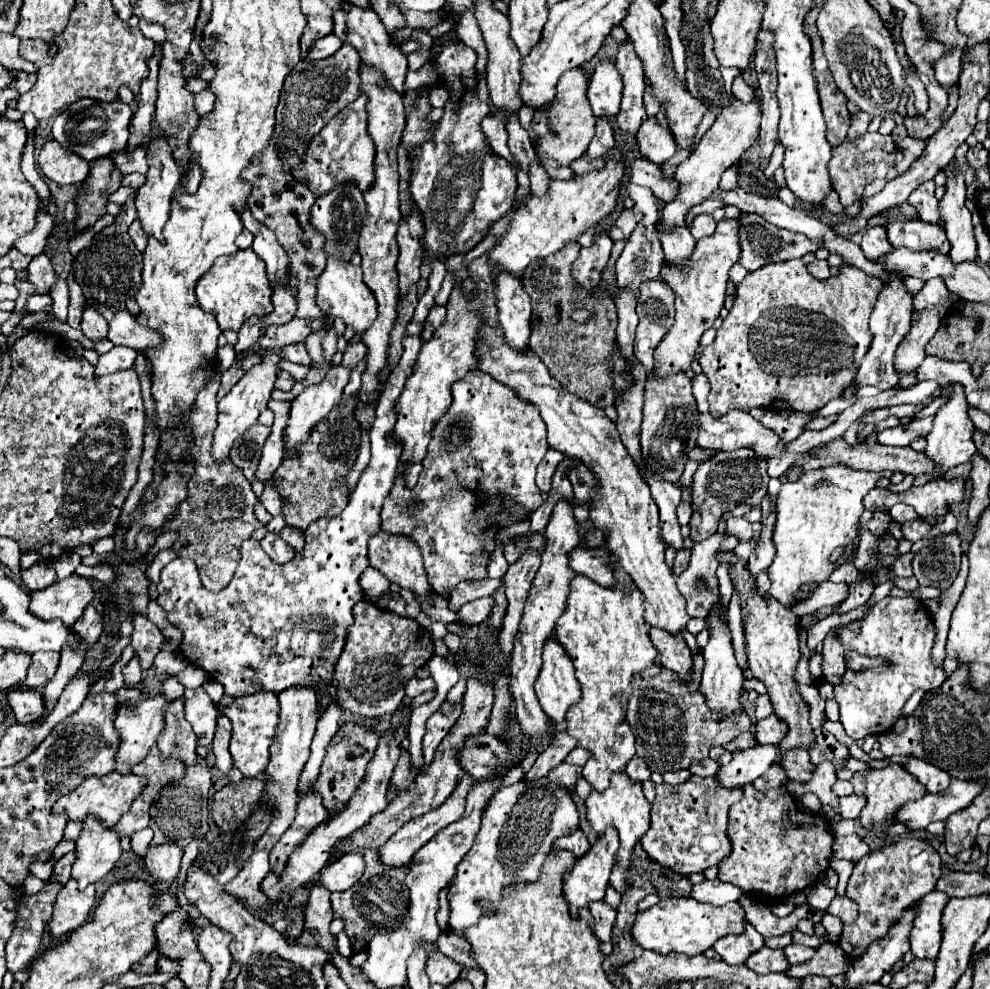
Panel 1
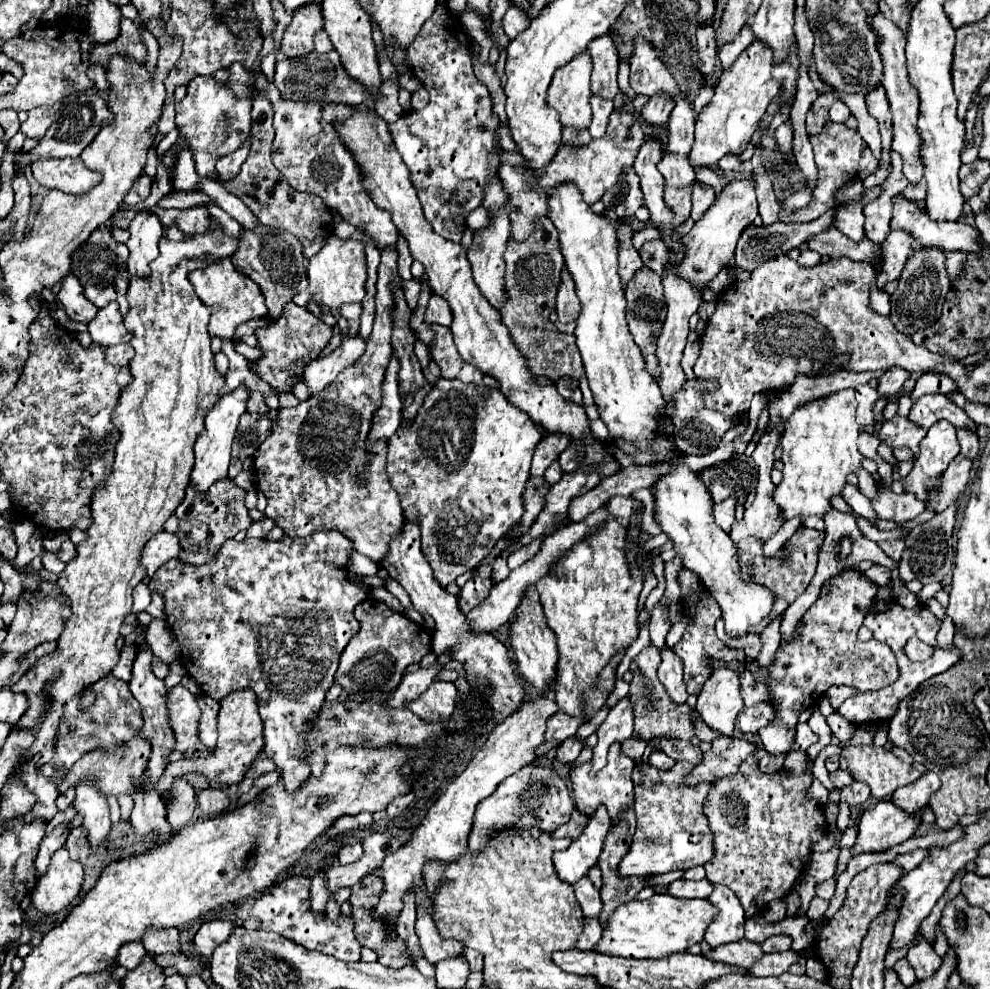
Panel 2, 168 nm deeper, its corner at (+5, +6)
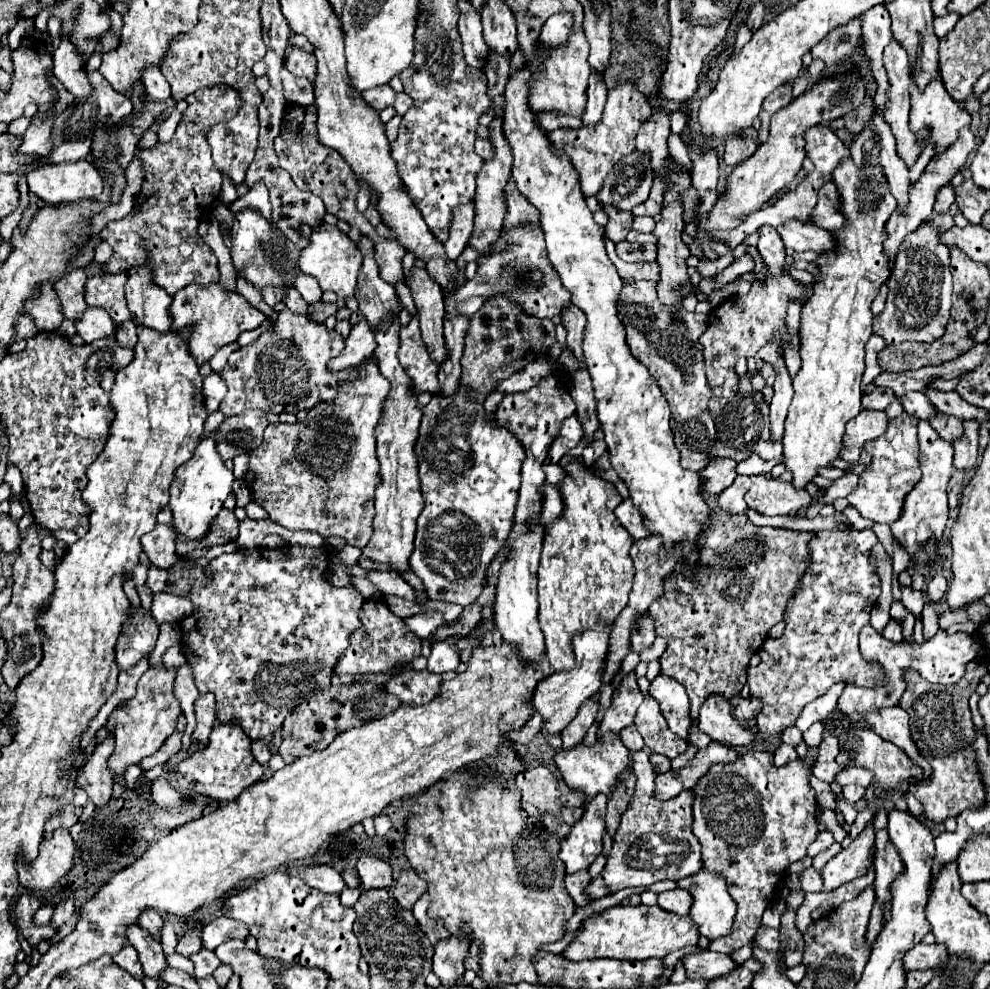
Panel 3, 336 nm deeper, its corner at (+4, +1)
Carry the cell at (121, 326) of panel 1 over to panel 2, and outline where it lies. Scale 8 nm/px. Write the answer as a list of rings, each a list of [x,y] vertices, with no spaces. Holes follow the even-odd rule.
[[[111,301],[107,307],[99,309],[97,317],[87,327],[89,327],[89,335],[93,337],[93,341],[103,345],[103,347],[129,343],[133,337],[125,329],[123,315],[119,313],[119,305],[115,301]]]

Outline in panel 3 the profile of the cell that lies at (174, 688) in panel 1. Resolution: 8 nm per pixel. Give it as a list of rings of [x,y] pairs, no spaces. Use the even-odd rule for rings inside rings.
[[[180,646],[170,647],[163,655],[163,664],[167,667],[179,669],[185,662],[186,658]]]

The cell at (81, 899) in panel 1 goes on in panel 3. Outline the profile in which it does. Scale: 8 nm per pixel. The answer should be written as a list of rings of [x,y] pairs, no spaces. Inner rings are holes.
[[[54,830],[50,840],[42,840],[38,858],[34,862],[18,860],[20,884],[30,890],[50,890],[60,878],[68,874],[74,858],[74,842],[68,830]]]

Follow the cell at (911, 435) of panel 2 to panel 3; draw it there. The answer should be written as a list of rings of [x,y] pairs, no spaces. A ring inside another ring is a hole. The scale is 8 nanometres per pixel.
[[[902,412],[902,416],[892,418],[888,422],[888,430],[876,438],[866,442],[866,452],[872,456],[870,466],[858,476],[858,486],[852,494],[848,494],[848,502],[868,520],[892,524],[898,520],[902,512],[902,504],[906,494],[920,480],[920,450],[918,450],[918,418],[910,418],[910,414]]]

